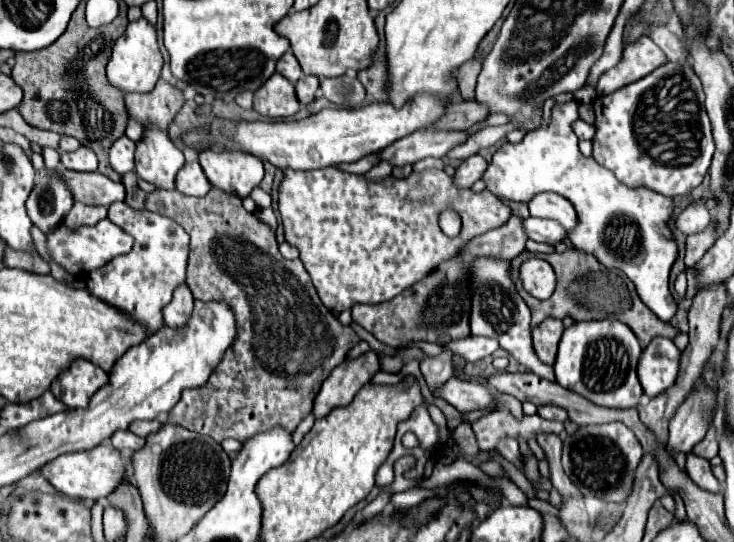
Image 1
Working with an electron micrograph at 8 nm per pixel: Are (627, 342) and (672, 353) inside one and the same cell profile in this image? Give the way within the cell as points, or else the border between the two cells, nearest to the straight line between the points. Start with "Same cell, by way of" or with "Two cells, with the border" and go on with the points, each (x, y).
Two cells, with the border (643, 347), (643, 352), (637, 367), (637, 375), (638, 380), (642, 385), (644, 396)

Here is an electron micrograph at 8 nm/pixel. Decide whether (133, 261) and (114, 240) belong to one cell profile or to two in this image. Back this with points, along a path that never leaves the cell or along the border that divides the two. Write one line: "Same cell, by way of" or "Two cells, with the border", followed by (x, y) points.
Two cells, with the border (102, 268), (102, 266), (111, 262), (114, 258), (128, 254), (134, 245), (134, 238), (130, 234), (126, 234), (123, 228), (116, 226), (107, 217)

